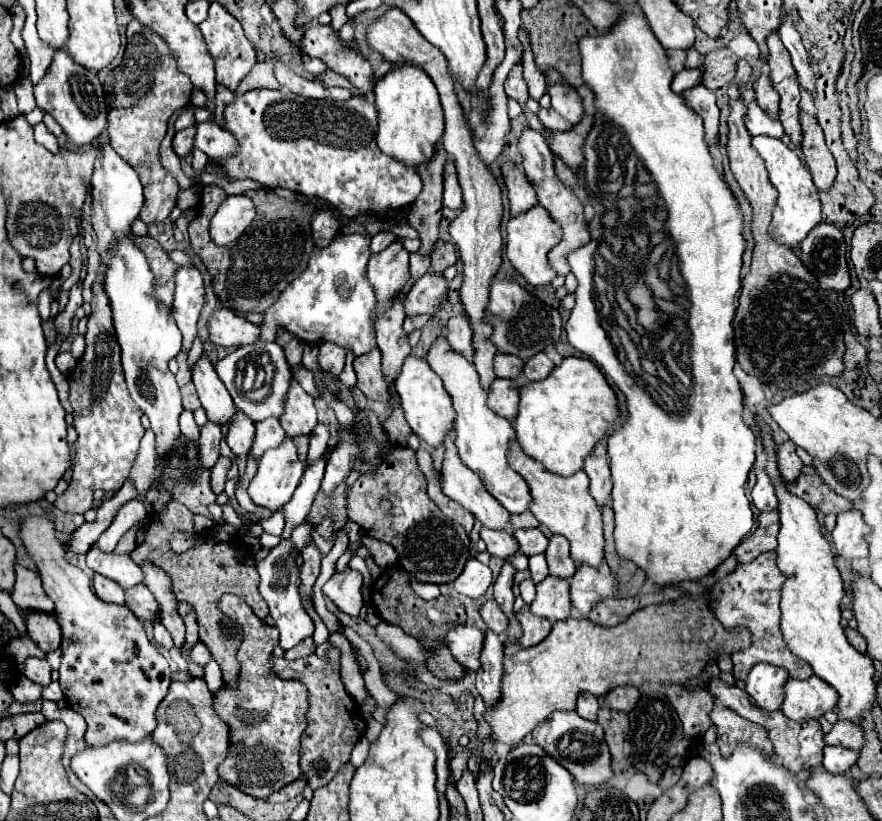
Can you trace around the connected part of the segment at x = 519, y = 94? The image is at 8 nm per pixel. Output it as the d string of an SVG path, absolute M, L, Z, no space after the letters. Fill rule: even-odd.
M516 65L512 69L512 73L508 75L508 79L504 83L504 91L508 97L516 99L520 105L524 105L524 101L528 99L528 89L526 89L526 83L522 79L522 67L520 65Z

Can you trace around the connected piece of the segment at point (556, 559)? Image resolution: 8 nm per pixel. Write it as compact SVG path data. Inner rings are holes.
M552 535L550 545L546 549L548 559L548 571L552 577L560 579L572 579L576 573L576 563L570 557L570 541L562 535Z

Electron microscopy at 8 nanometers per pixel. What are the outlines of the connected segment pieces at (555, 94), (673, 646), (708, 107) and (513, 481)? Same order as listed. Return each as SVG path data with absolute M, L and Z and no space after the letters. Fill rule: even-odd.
M552 85L548 89L548 95L552 97L552 107L572 125L576 125L582 119L582 101L576 95L576 91L572 87L564 87L564 85Z
M710 593L706 595L688 595L680 597L672 603L662 603L658 607L644 607L638 613L632 613L624 623L614 627L602 627L590 619L566 619L552 625L550 635L538 645L530 649L520 649L516 655L504 659L504 675L500 687L500 701L486 709L484 719L490 725L488 739L492 743L502 743L510 747L518 747L526 733L532 733L542 721L546 721L552 711L572 711L578 693L588 691L596 697L606 695L610 689L618 685L634 685L640 687L644 681L650 683L686 683L688 679L702 673L704 665L710 659L716 659L718 645L724 647L726 653L734 653L750 643L750 633L746 629L738 629L728 633L722 629L714 613L708 607Z
M704 85L688 89L682 95L684 95L686 103L704 119L708 145L716 143L718 141L718 117L720 117L720 111L716 107L716 95L710 89L706 89Z
M436 341L432 349L428 351L428 365L442 379L444 389L452 397L454 411L456 411L456 419L454 419L456 447L458 447L462 463L470 467L476 475L480 475L484 487L490 491L490 495L494 495L500 501L500 505L508 513L512 515L526 513L530 509L532 493L524 477L520 477L508 465L510 443L516 439L514 425L508 419L498 417L494 411L488 409L486 391L480 387L474 365L470 365L464 357L458 357L458 353L454 353L448 345L442 345L442 341Z

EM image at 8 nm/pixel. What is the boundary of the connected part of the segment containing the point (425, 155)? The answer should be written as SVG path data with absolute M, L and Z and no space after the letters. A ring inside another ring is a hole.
M406 65L388 71L374 87L378 109L378 147L402 161L404 165L420 165L434 153L434 145L442 137L442 107L438 91L426 71Z

